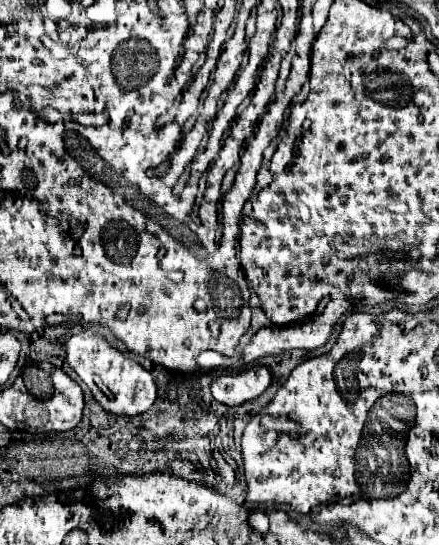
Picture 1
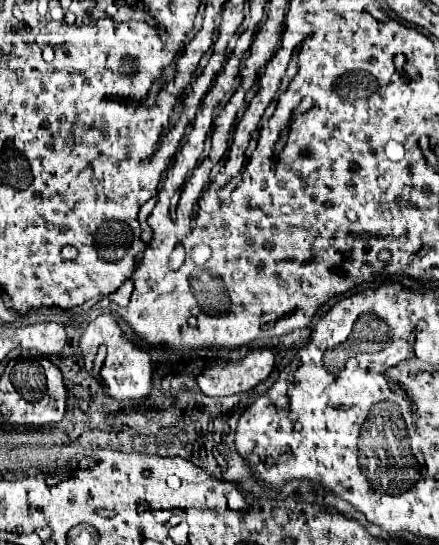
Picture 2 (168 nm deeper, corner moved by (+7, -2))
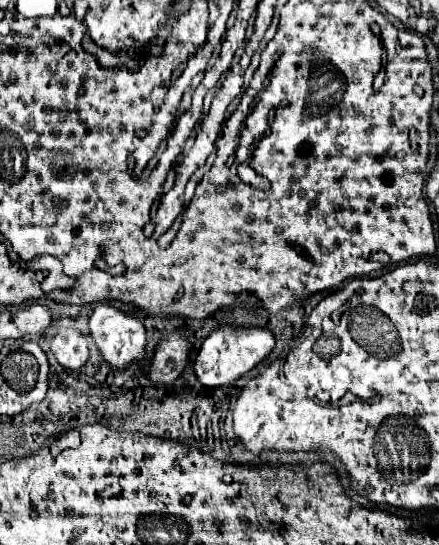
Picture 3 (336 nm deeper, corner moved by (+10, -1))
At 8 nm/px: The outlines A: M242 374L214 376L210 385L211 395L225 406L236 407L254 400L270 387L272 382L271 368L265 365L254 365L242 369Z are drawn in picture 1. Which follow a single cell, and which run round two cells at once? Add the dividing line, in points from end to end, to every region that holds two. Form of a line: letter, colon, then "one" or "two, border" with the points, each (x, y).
A: one

